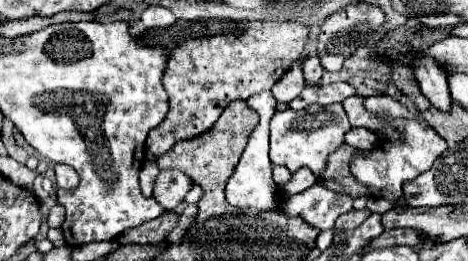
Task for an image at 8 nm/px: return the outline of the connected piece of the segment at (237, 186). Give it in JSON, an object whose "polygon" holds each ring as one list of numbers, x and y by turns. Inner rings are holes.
{"polygon":[[260,93,260,95,250,97,248,105,252,105,260,113,260,123,252,131,240,163,236,165,232,177,226,183,226,203,232,205,232,207,256,207,256,209,262,209,262,211,272,211,280,205,278,185,272,179,272,165,270,165,270,159,268,159,268,121,276,111,274,109,276,99,272,97,272,93]]}

